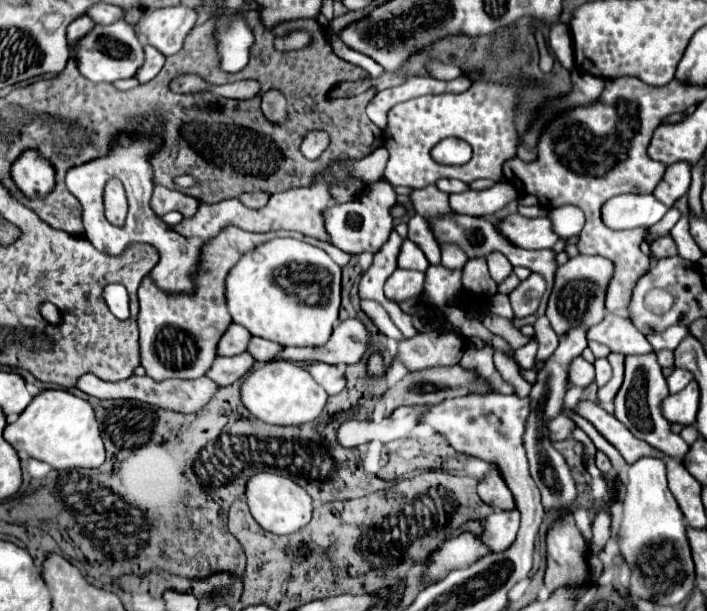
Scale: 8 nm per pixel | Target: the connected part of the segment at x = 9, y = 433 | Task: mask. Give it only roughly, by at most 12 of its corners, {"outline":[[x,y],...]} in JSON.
{"outline":[[44,390],[4,438],[56,470],[98,468],[88,400]]}

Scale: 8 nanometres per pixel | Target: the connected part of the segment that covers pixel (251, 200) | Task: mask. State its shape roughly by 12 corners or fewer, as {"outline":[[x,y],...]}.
{"outline":[[264,192],[238,196],[246,208],[262,208],[268,198]]}

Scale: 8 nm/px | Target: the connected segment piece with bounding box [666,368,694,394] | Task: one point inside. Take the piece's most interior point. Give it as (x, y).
(678, 379)

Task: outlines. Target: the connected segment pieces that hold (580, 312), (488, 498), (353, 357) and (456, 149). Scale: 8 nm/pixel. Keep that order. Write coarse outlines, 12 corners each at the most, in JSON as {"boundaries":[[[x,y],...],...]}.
{"boundaries":[[[614,262],[558,268],[546,316],[558,336],[604,320]],[[494,462],[478,482],[478,496],[494,508],[512,510],[510,492]],[[358,318],[342,320],[318,348],[284,348],[282,360],[356,364],[370,346]],[[460,138],[440,140],[432,148],[438,164],[464,164],[472,148]]]}

